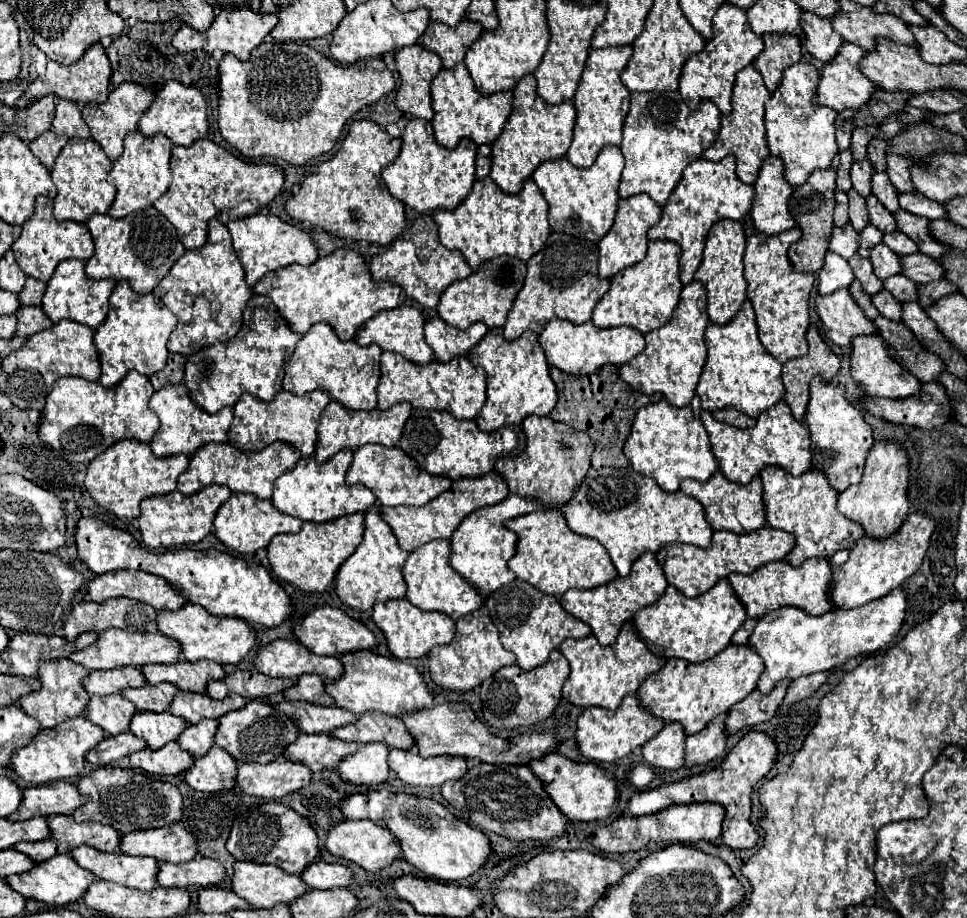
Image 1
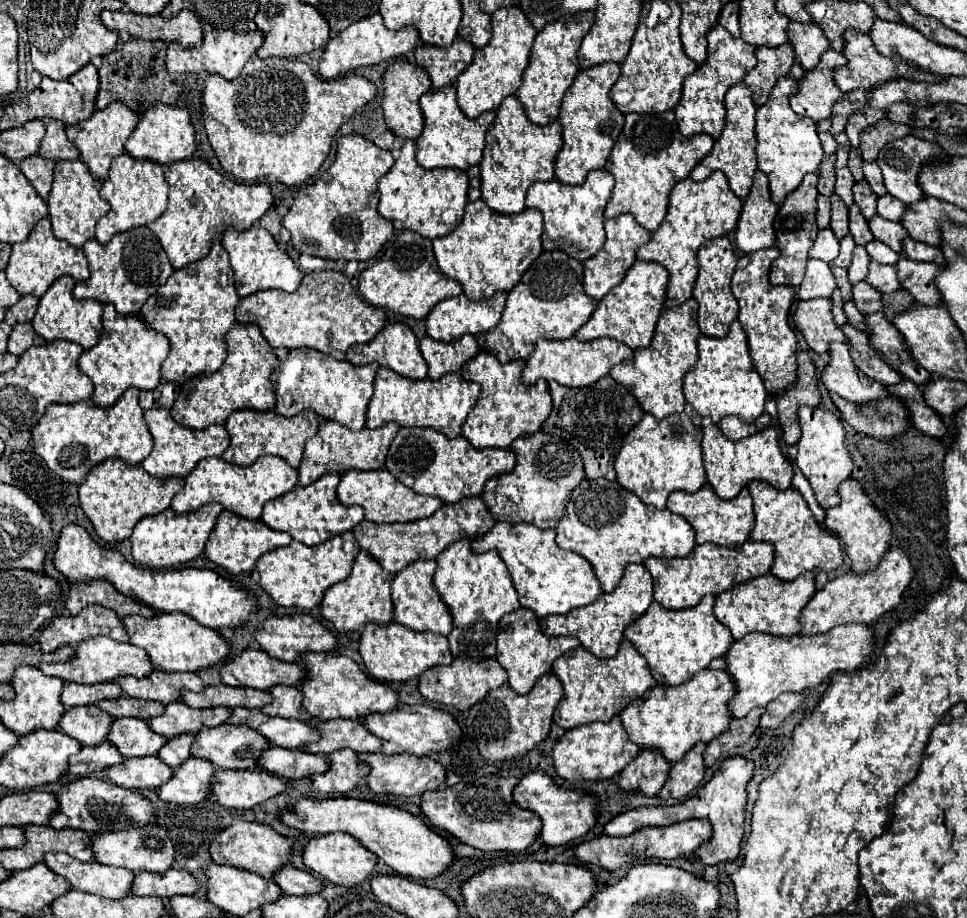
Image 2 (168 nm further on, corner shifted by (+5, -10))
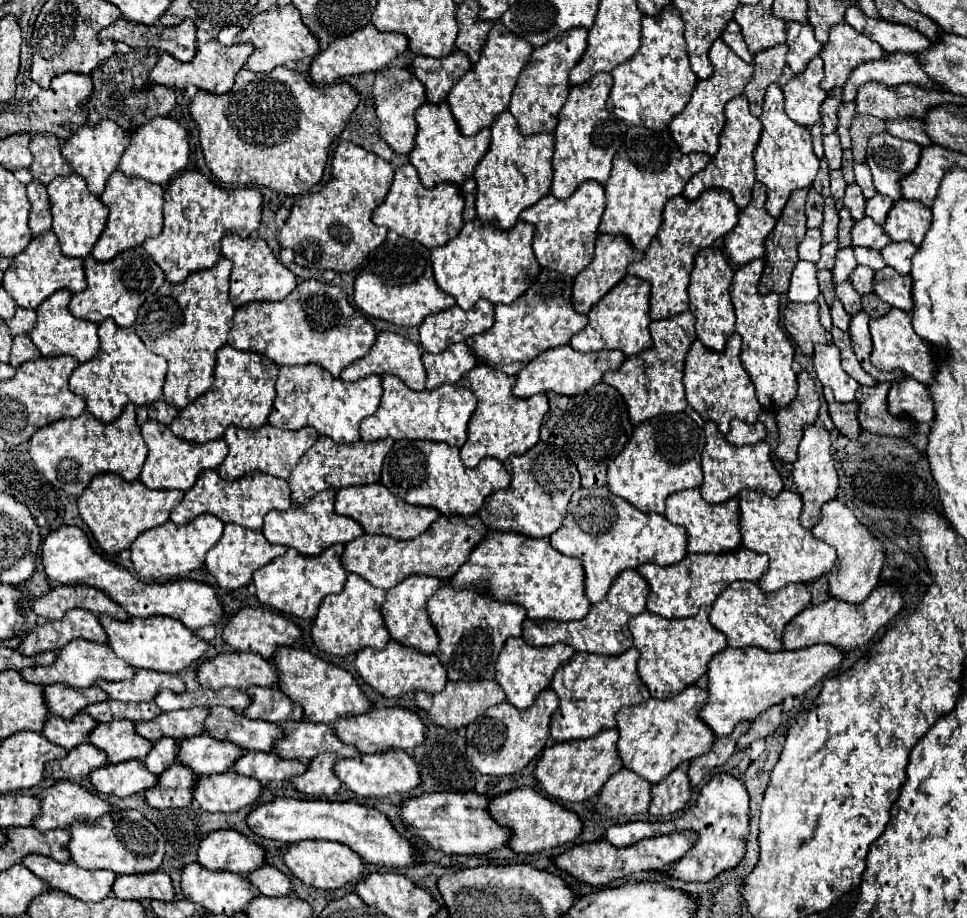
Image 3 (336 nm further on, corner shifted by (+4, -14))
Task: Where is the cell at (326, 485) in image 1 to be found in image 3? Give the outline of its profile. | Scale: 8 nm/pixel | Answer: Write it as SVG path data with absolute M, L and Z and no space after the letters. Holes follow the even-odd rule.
M323 490L321 494L315 494L315 498L311 498L309 502L293 504L285 512L271 510L265 516L263 534L271 544L291 546L291 548L295 548L297 552L301 552L305 556L317 556L331 544L337 544L337 542L347 544L347 542L355 540L357 536L361 536L363 528L355 520L337 514L333 510L333 502L335 502L335 490Z

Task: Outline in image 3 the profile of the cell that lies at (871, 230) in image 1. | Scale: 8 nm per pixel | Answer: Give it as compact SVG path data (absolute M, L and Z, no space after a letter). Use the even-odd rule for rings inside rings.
M837 242L823 244L823 248L821 248L821 260L817 262L817 268L819 268L819 270L833 270L833 266L835 266L835 254L837 254L837 250L839 250Z

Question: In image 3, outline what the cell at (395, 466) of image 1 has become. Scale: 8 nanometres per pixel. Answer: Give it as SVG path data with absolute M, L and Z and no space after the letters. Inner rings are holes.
M381 482L349 486L349 488L337 490L335 512L357 520L363 526L365 534L385 534L385 536L391 536L397 540L417 538L439 518L439 512L435 508L423 508L423 506L407 504L407 502L395 498Z

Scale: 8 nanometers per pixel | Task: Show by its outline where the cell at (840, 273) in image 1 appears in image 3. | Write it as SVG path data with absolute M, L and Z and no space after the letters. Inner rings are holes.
M799 260L789 286L789 300L791 302L815 302L819 298L819 282L817 282L817 266L813 262Z

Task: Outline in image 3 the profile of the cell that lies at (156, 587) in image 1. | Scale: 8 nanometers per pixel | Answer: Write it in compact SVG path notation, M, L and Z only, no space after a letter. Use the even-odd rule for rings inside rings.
M53 586L49 594L39 596L31 602L35 614L51 620L65 618L67 610L83 608L95 614L109 614L117 620L129 620L131 616L117 606L103 590L91 586Z

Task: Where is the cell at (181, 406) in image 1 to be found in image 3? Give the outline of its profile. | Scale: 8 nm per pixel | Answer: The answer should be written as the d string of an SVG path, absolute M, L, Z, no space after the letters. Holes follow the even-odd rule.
M147 420L141 426L141 436L149 448L149 456L145 460L145 466L141 470L139 480L143 480L143 484L147 488L155 488L155 490L181 490L187 492L197 476L201 474L201 470L207 468L217 468L221 466L221 462L227 456L227 444L225 440L211 440L207 444L191 444L189 440L183 440L179 436L175 436L169 426L155 422L155 420Z

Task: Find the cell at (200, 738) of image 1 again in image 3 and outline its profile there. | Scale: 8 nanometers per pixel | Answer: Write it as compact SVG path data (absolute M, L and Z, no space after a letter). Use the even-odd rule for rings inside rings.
M161 738L159 742L153 744L153 750L147 754L147 758L143 760L145 766L153 772L153 774L163 774L163 770L167 770L175 760L177 760L177 742L173 738Z

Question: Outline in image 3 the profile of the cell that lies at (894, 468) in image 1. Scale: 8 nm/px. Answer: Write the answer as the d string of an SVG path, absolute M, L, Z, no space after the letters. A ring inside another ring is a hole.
M837 498L823 506L823 518L811 532L817 540L823 540L837 550L837 562L829 574L831 596L845 600L845 602L855 602L855 604L863 602L879 582L879 574L881 574L881 568L885 562L883 544Z

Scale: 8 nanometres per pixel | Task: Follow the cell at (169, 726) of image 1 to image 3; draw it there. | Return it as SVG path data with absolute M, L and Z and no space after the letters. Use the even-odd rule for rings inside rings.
M131 720L97 724L89 734L89 742L107 752L107 760L113 764L125 760L143 760L153 748L151 742L135 732L135 724Z

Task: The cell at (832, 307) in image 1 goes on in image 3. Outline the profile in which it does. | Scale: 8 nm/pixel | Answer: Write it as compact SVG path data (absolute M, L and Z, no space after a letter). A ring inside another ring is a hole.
M791 302L785 310L783 324L805 356L813 356L815 344L833 342L831 334L819 322L819 304L817 302L809 302L809 304Z

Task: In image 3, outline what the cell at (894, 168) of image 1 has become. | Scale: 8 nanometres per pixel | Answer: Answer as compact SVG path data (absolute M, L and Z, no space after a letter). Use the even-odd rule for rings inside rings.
M855 164L855 182L861 186L863 196L865 196L867 200L877 194L875 184L873 184L873 178L871 178L871 170L869 170L867 164Z

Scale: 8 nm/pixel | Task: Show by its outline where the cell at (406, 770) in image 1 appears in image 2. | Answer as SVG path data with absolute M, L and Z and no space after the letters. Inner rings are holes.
M374 752L374 754L358 754L358 758L362 758L362 762L366 762L370 766L370 774L366 778L366 784L376 794L414 796L414 794L422 794L426 790L436 790L446 778L444 768L428 756L422 756L422 758L418 758L414 754L386 756L382 752Z

